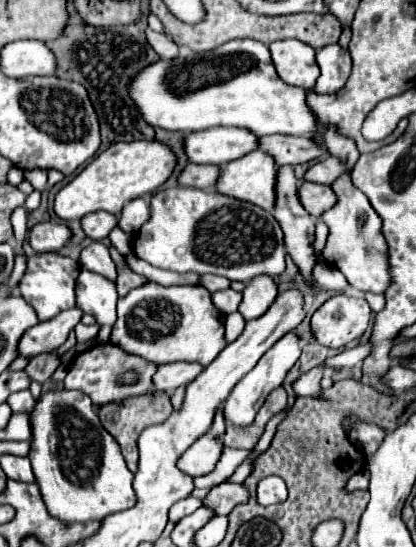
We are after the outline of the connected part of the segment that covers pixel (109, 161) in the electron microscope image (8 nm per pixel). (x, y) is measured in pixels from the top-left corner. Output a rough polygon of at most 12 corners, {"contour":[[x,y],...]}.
{"contour":[[115,143],[53,201],[59,219],[119,215],[173,171],[163,143]]}

